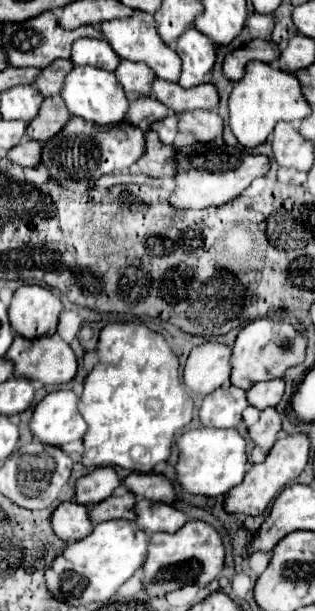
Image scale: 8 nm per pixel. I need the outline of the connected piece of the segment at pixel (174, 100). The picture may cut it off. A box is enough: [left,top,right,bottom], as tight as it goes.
[151,80,219,112]

